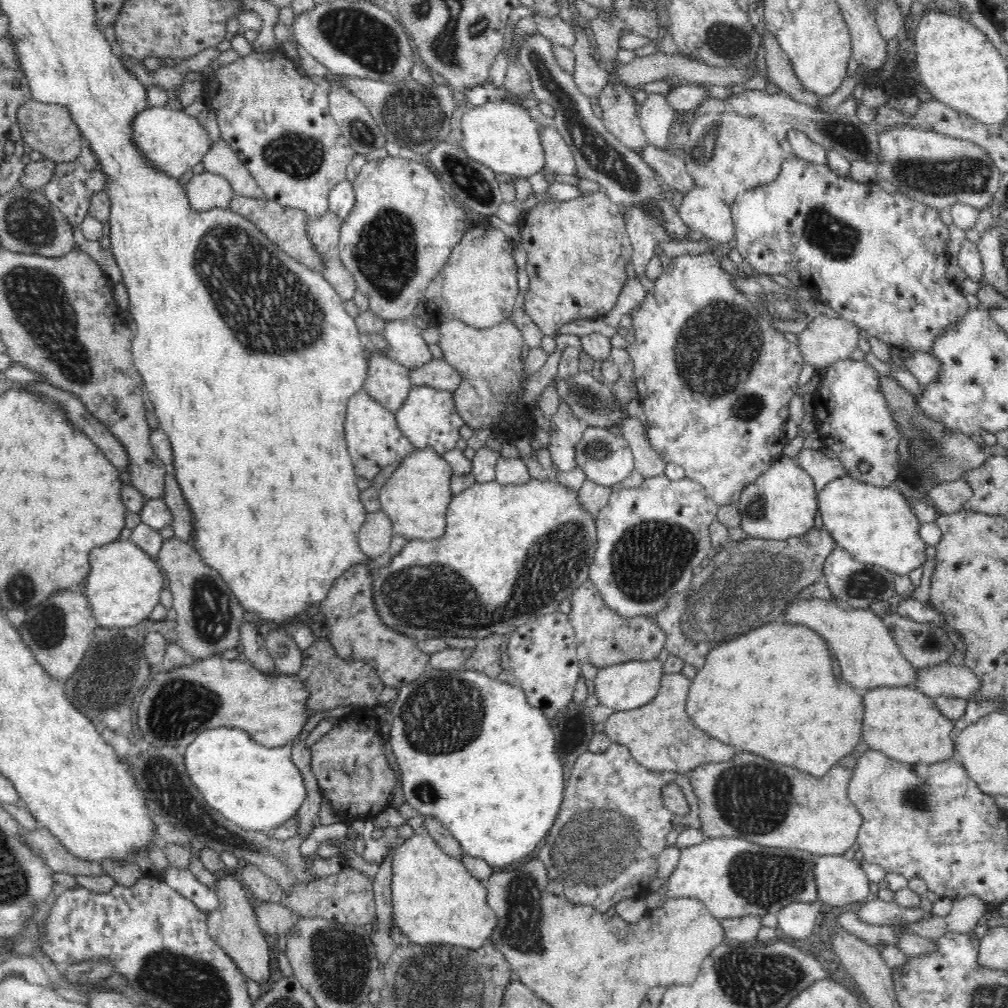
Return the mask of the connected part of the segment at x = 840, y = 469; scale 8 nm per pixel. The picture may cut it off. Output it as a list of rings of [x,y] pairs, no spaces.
[[[802,448],[796,455],[795,460],[798,466],[812,477],[816,500],[817,493],[829,480],[848,475],[848,471],[846,471],[846,467],[842,465],[840,459],[830,459],[819,449]]]

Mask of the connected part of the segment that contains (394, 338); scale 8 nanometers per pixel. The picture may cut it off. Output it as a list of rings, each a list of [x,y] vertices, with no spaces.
[[[392,321],[384,330],[389,349],[382,351],[390,359],[398,361],[407,369],[419,367],[432,358],[428,343],[421,336],[421,330],[412,321]]]

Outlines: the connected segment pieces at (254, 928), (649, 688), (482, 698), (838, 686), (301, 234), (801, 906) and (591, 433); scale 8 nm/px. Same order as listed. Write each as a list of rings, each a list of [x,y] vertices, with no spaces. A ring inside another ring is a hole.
[[[222,875],[222,879],[217,880],[214,888],[219,898],[219,905],[216,910],[207,914],[207,931],[245,977],[258,984],[264,984],[270,979],[270,947],[258,926],[253,906],[246,897],[244,884],[232,875]]]
[[[658,659],[652,661],[629,661],[599,670],[595,677],[595,694],[600,704],[625,711],[640,708],[656,696],[659,684],[664,675],[664,664]]]
[[[428,666],[416,680],[397,689],[397,700],[391,707],[392,725],[389,730],[392,756],[396,758],[400,776],[402,776],[402,792],[408,805],[422,816],[439,820],[441,824],[451,833],[454,839],[460,843],[463,854],[484,860],[487,866],[508,866],[516,860],[522,860],[524,856],[532,854],[542,838],[547,836],[548,828],[555,822],[555,816],[560,811],[563,792],[565,789],[565,778],[563,775],[563,764],[555,753],[555,736],[550,720],[545,718],[543,712],[527,703],[524,691],[511,681],[499,681],[492,679],[482,672],[444,671],[436,670]]]
[[[769,622],[734,640],[716,645],[707,655],[704,666],[691,680],[685,698],[685,712],[689,720],[711,738],[816,777],[824,776],[858,744],[863,693],[836,677],[825,640],[808,627]]]
[[[234,195],[228,204],[228,210],[249,220],[261,234],[266,235],[274,244],[277,244],[288,256],[295,258],[298,262],[306,265],[316,272],[322,272],[323,256],[317,254],[315,248],[307,238],[304,231],[304,224],[310,219],[304,212],[282,206],[268,198],[252,198],[243,195]]]
[[[818,898],[814,902],[793,902],[777,912],[777,926],[794,938],[807,938],[813,935],[816,916],[822,910],[823,901]]]
[[[585,426],[582,438],[575,446],[575,459],[577,467],[586,474],[585,480],[600,486],[611,487],[621,483],[635,469],[629,442],[624,436],[616,435],[602,427]]]

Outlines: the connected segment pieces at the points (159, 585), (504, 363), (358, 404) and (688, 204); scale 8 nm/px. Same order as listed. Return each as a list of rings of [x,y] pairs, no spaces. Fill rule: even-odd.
[[[117,540],[92,549],[88,554],[88,564],[85,596],[99,629],[106,626],[128,628],[150,616],[153,608],[160,604],[165,580],[157,558],[150,557],[130,540]]]
[[[509,318],[499,326],[488,329],[473,328],[456,319],[439,323],[438,326],[440,331],[438,347],[441,349],[443,359],[461,376],[461,383],[453,390],[451,400],[455,404],[455,411],[468,428],[471,428],[472,432],[488,432],[488,436],[503,440],[504,444],[520,444],[520,440],[536,440],[536,436],[544,436],[544,440],[548,440],[544,448],[550,452],[550,440],[556,434],[552,417],[546,417],[540,405],[524,403],[528,376],[533,374],[526,369],[526,359],[522,352],[525,342],[520,329]]]
[[[362,390],[355,392],[349,399],[345,408],[345,421],[343,424],[347,451],[351,456],[355,474],[364,476],[371,481],[381,468],[392,464],[395,460],[409,455],[416,448],[406,436],[401,434],[391,410],[378,404],[370,395]]]
[[[692,188],[684,193],[677,214],[689,229],[726,244],[734,237],[734,222],[730,212],[734,201],[728,200],[728,204],[724,204],[724,200],[716,194],[704,188]]]

